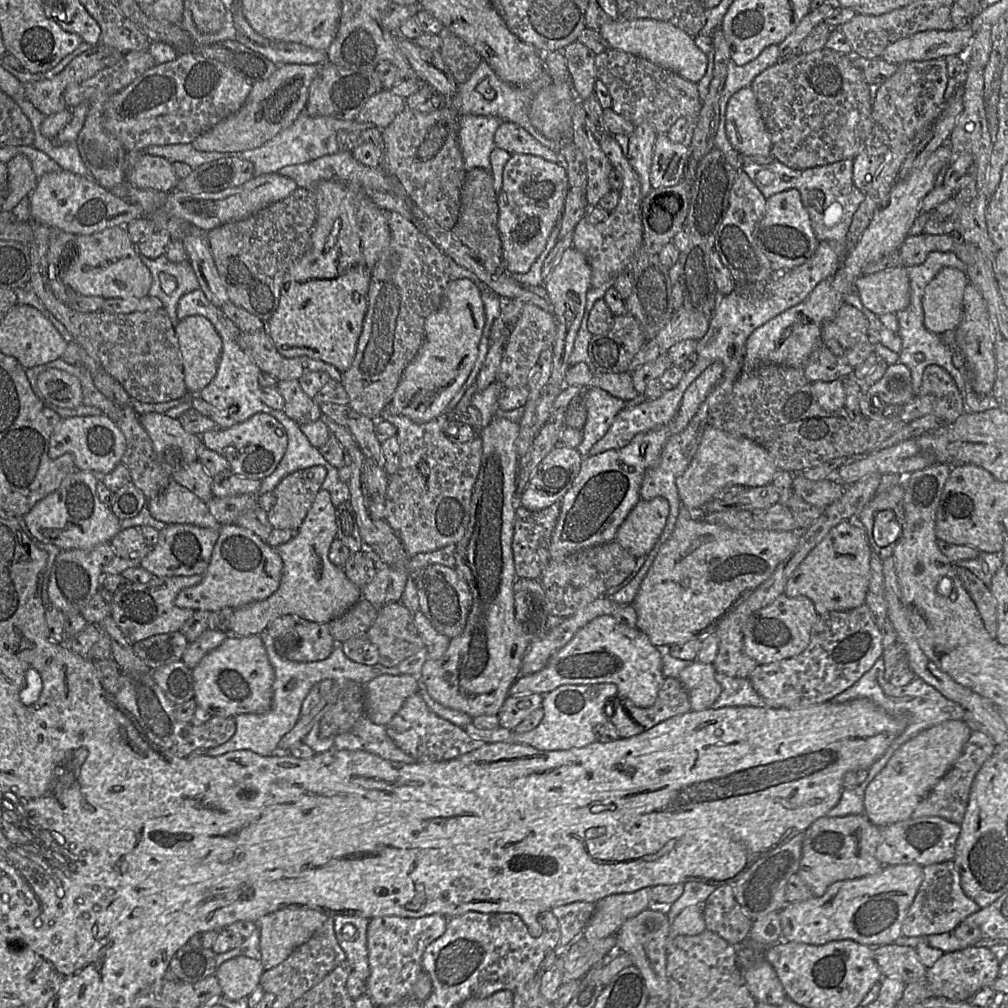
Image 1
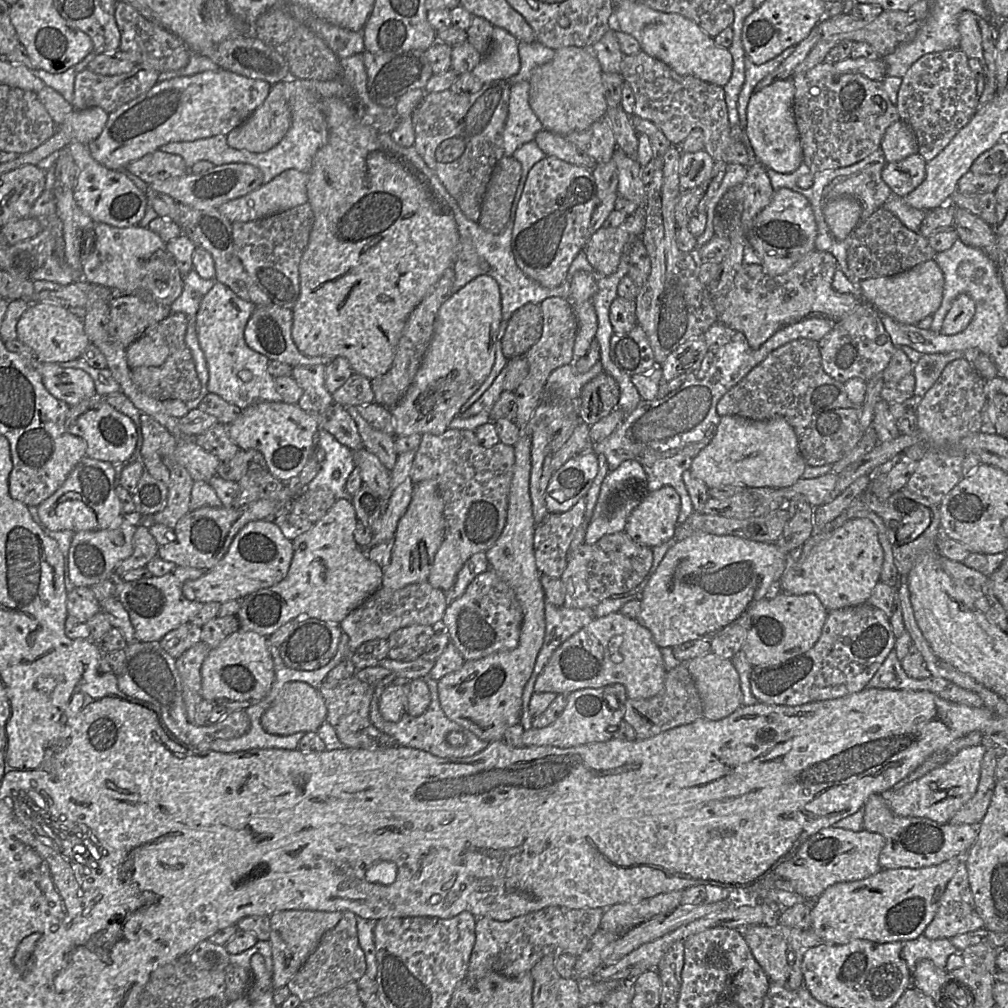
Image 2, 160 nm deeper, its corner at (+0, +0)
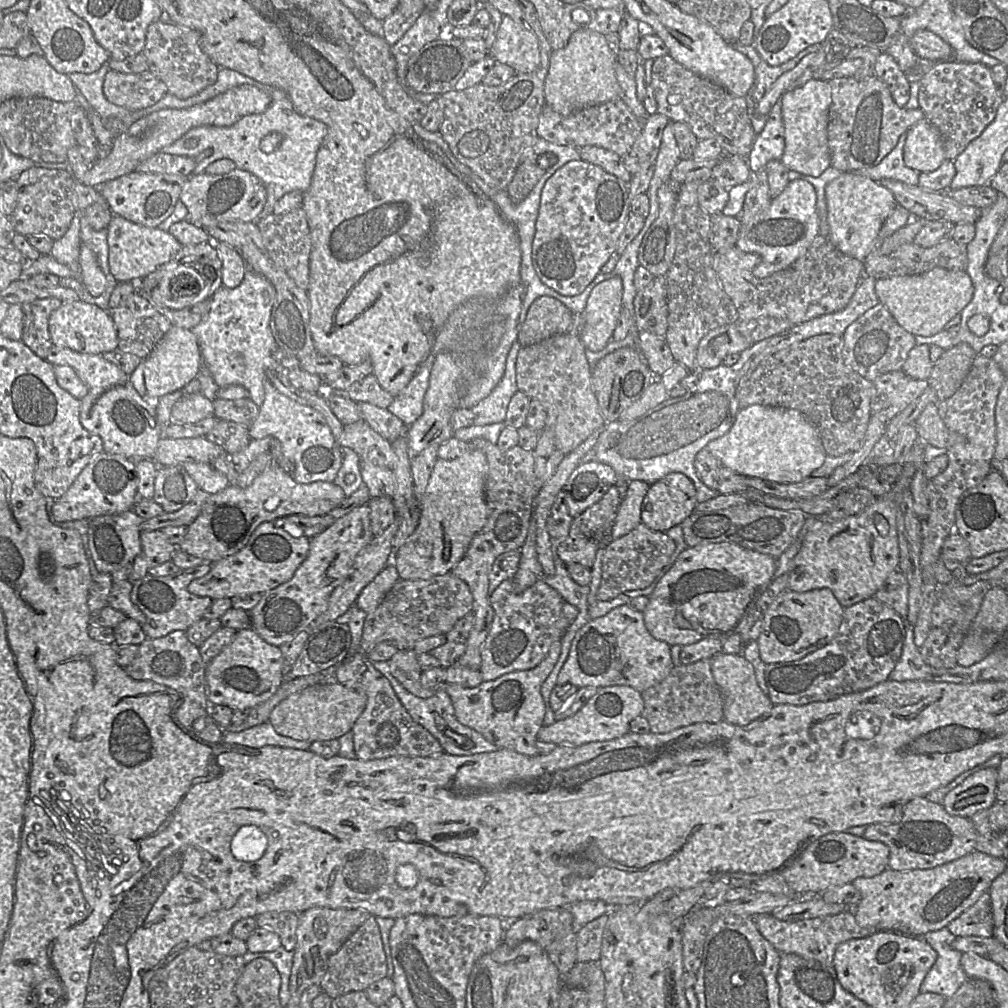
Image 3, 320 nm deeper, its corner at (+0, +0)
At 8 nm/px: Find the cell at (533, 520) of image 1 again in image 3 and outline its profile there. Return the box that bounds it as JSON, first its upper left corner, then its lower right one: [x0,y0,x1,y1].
[553,486,621,568]

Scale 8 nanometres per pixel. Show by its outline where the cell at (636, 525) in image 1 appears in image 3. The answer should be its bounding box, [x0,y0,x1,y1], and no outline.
[641,473,697,533]

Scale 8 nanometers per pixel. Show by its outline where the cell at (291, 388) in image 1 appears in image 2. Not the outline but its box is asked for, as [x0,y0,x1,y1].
[292,365,334,412]

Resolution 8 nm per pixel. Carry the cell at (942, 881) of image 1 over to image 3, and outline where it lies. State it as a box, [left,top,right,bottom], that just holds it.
[947,892,994,937]

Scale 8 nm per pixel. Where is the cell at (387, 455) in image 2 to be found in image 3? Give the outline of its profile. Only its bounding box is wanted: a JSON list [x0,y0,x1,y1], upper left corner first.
[358,402,408,443]

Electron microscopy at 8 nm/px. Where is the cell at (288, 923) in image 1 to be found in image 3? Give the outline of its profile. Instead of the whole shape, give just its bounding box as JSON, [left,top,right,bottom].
[290,907,372,1004]

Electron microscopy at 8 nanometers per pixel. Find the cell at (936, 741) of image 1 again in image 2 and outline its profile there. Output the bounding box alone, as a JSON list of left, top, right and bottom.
[880,744,986,824]

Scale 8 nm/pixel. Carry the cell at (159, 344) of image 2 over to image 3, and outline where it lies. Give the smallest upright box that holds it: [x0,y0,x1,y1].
[143,327,202,400]

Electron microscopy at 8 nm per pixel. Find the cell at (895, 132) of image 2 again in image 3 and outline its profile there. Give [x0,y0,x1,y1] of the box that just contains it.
[903,120,947,172]

